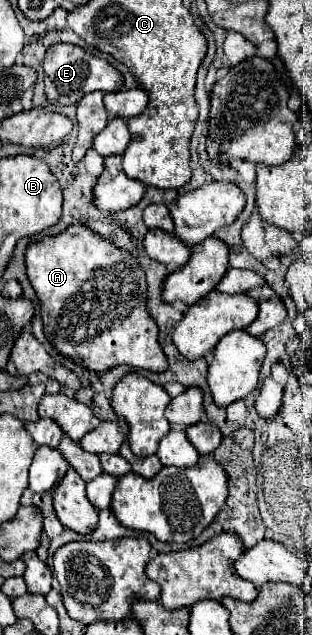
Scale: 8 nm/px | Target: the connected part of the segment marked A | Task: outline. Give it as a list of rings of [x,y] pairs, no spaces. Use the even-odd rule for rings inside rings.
[[[68,226],[62,234],[46,236],[26,248],[26,272],[42,306],[44,334],[62,356],[82,360],[78,364],[94,372],[104,372],[118,364],[154,372],[164,372],[168,368],[168,360],[158,342],[158,324],[154,324],[146,310],[144,270],[126,250],[118,250],[118,246],[106,242],[106,238],[86,226]]]

